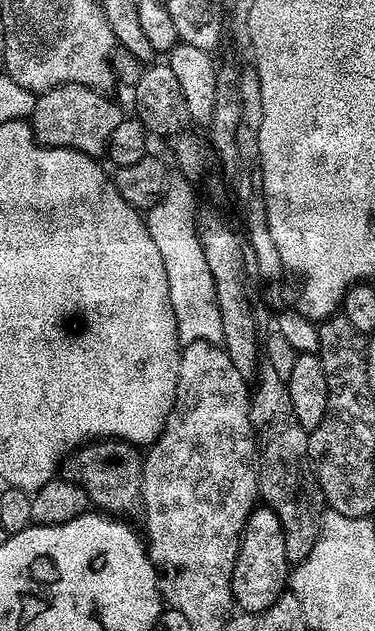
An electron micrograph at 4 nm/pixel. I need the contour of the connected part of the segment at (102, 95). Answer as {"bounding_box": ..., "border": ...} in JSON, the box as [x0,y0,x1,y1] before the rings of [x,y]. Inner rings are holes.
{"bounding_box":[30,85,126,159],"border":[[[59,85],[46,90],[37,96],[34,103],[34,111],[30,118],[33,137],[39,145],[45,145],[51,149],[73,149],[97,159],[103,158],[108,151],[110,135],[126,116],[125,110],[120,110],[119,103],[111,101],[108,96],[107,92],[91,89],[85,85]]]}

